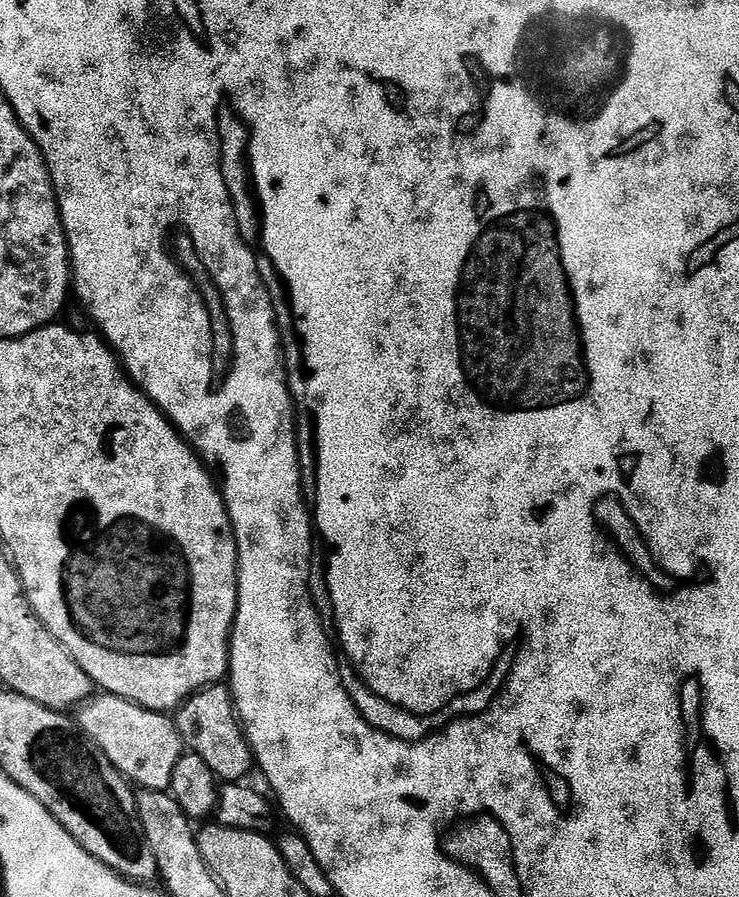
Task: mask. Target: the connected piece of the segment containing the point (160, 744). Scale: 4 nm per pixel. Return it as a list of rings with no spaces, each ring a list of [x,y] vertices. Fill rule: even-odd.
[[[100,694],[81,704],[74,719],[80,731],[98,749],[99,755],[113,764],[129,784],[145,792],[169,791],[174,766],[178,766],[178,758],[186,749],[175,723],[165,713],[143,708],[121,696]]]

